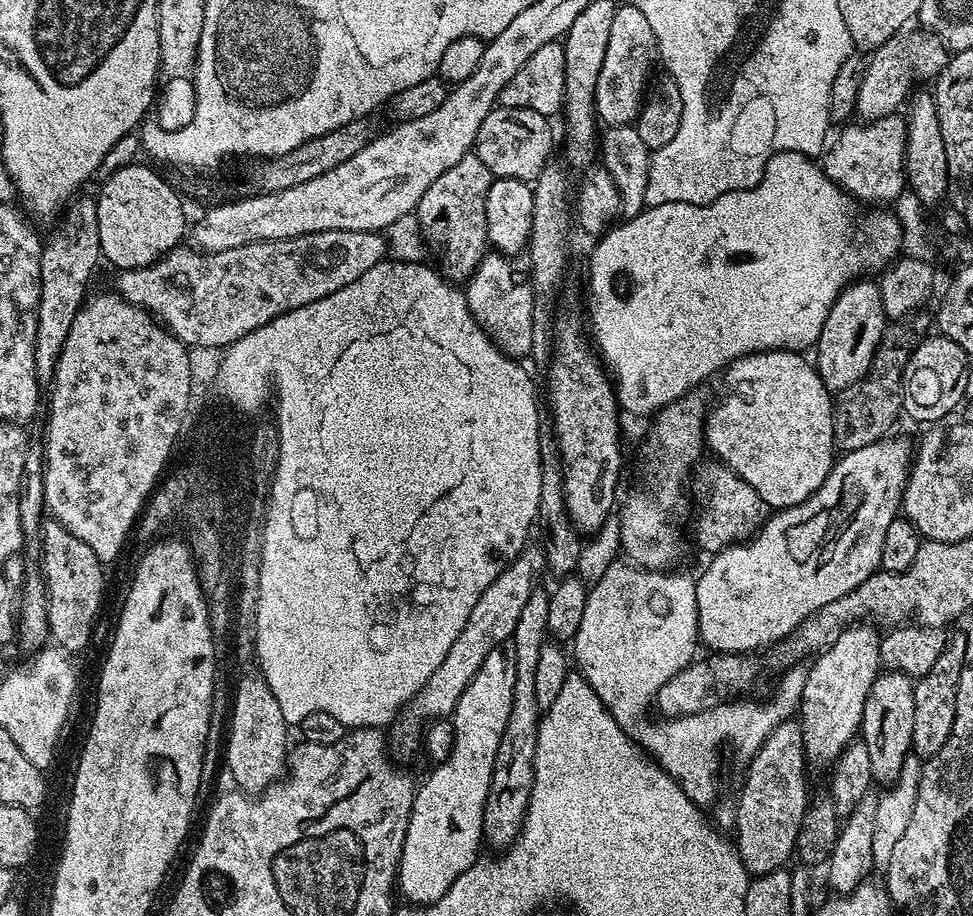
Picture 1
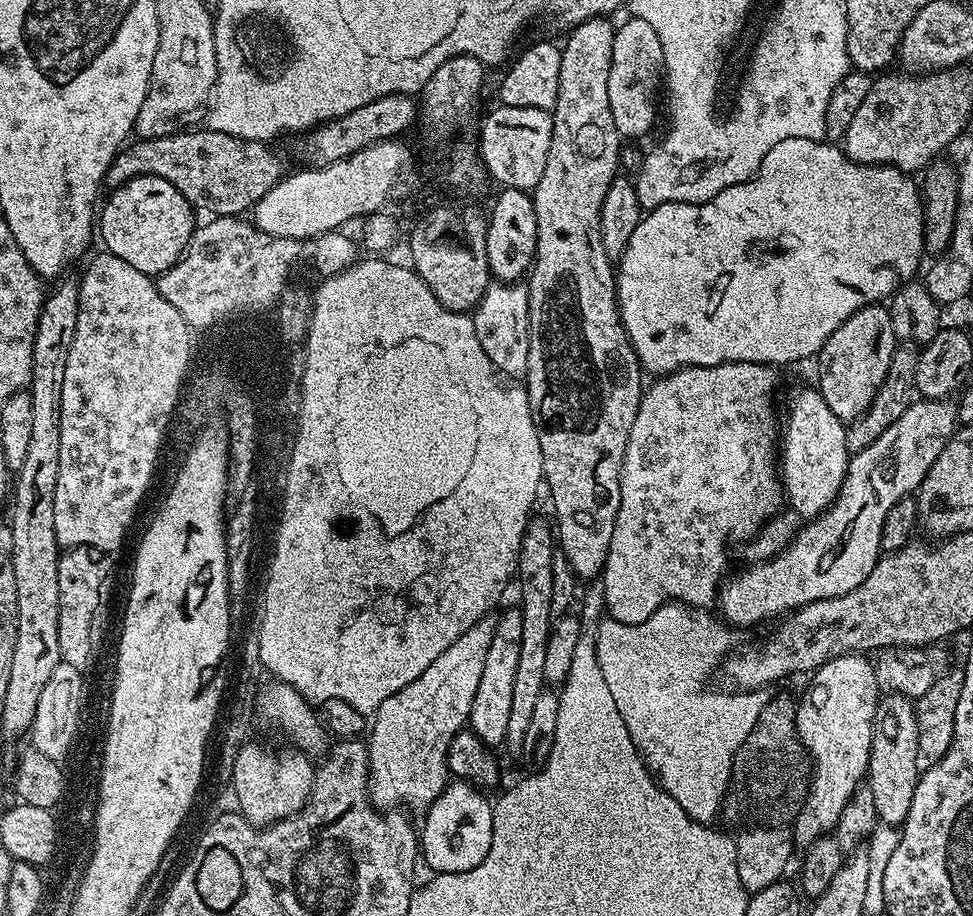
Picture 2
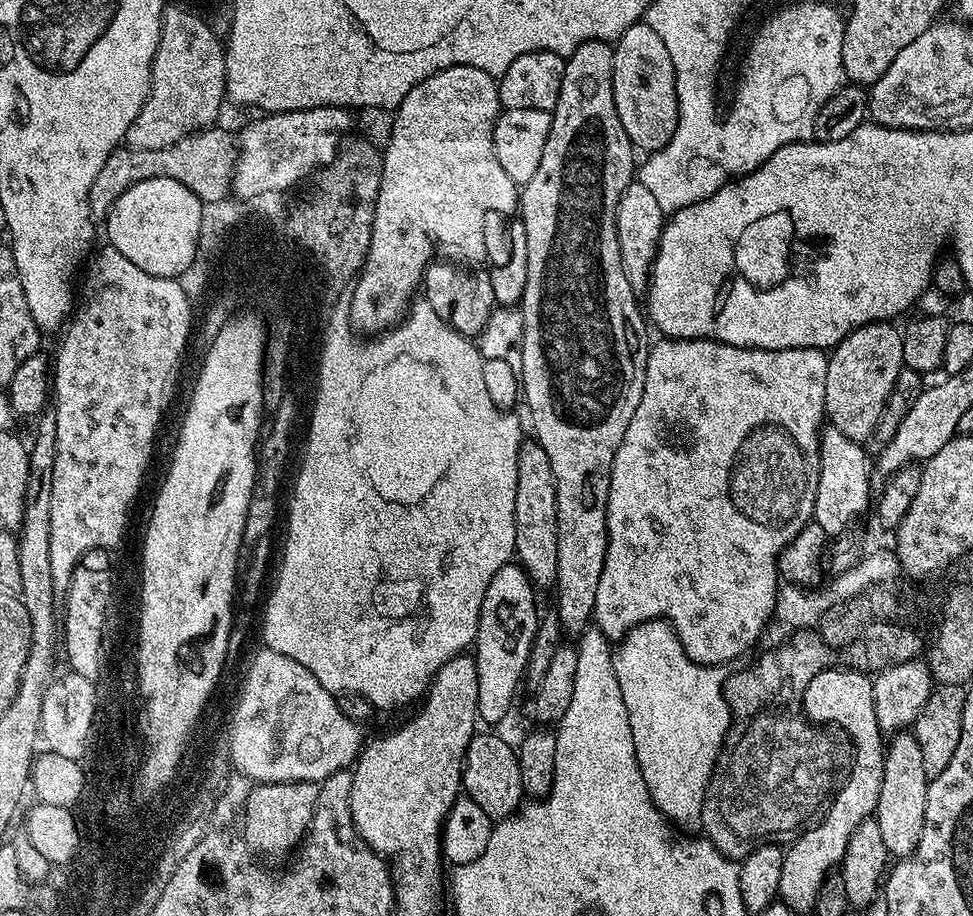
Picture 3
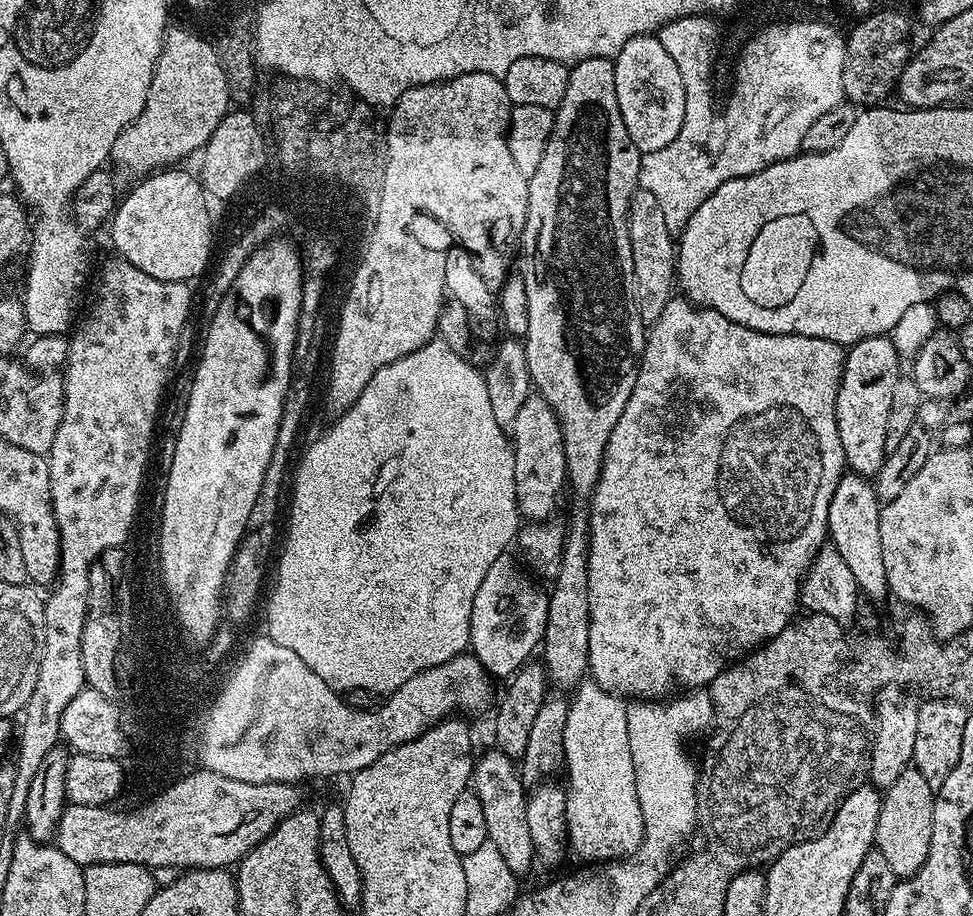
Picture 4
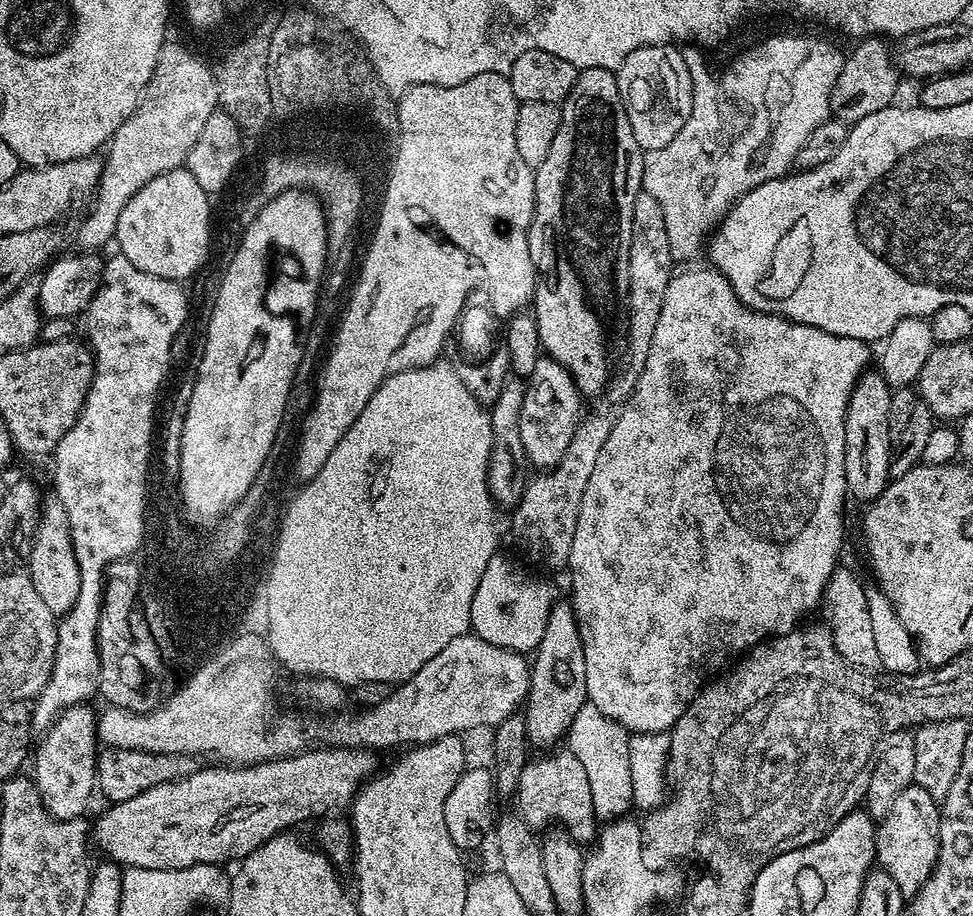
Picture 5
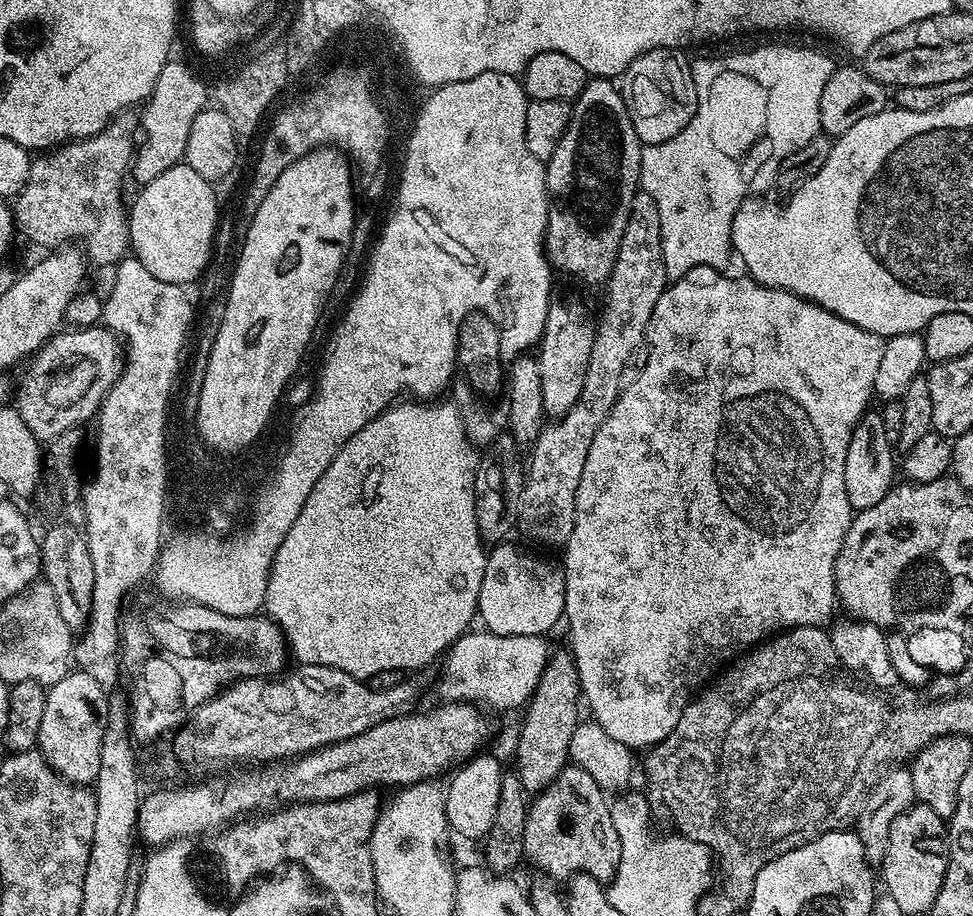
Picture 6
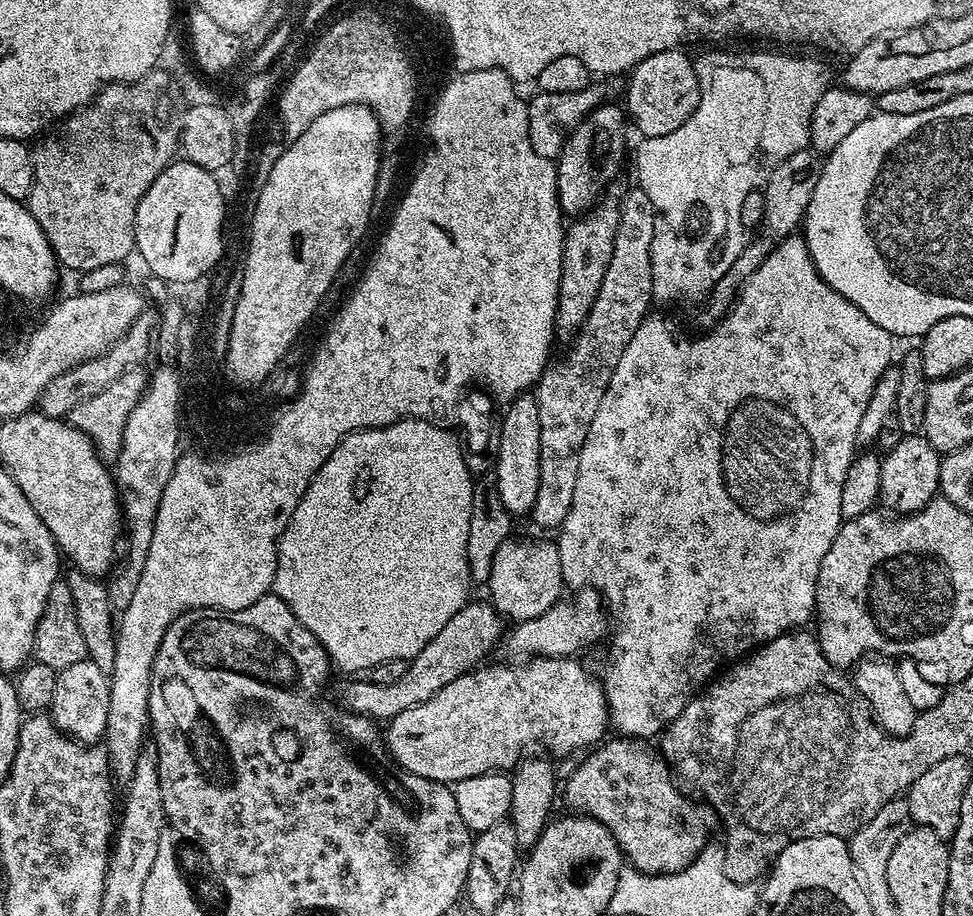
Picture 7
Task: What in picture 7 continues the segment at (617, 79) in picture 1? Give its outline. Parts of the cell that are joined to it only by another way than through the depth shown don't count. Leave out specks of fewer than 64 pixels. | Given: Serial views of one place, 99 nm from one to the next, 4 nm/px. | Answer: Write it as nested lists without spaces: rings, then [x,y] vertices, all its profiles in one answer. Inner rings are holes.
[[[680,48],[650,54],[631,69],[628,80],[627,113],[636,123],[641,137],[665,136],[687,121],[699,104],[699,82],[695,76],[693,57]]]

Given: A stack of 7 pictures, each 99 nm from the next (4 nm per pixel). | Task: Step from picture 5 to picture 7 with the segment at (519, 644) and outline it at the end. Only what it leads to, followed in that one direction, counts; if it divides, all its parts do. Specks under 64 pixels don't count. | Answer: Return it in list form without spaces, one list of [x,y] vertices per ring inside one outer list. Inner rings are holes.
[[[507,538],[498,547],[498,552],[494,554],[493,568],[492,572],[489,575],[488,580],[486,581],[486,588],[490,595],[490,603],[496,607],[497,612],[500,613],[501,617],[507,618],[509,621],[512,619],[512,622],[519,622],[524,620],[536,620],[539,615],[545,614],[546,611],[550,610],[552,606],[556,604],[557,601],[561,599],[562,594],[560,591],[565,591],[566,585],[564,583],[564,575],[562,574],[562,562],[560,561],[560,549],[555,543],[552,544],[548,540],[514,540],[515,538]]]

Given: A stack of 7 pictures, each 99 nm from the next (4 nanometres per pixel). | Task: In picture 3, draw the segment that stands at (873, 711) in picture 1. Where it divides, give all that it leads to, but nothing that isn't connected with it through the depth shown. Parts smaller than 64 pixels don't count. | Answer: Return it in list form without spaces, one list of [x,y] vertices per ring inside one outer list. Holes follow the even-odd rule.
[[[908,730],[895,733],[886,744],[882,790],[878,790],[878,806],[874,813],[889,857],[911,856],[918,846],[918,838],[922,838],[922,826],[926,818],[929,779],[926,766],[922,766],[922,750],[918,746],[916,735]]]

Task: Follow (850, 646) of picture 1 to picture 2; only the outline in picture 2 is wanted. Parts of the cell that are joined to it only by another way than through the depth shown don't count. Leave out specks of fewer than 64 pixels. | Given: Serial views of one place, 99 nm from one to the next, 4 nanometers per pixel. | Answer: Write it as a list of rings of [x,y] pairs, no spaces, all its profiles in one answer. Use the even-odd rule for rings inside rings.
[[[864,654],[834,658],[811,673],[810,680],[812,685],[796,704],[796,736],[804,745],[804,751],[810,754],[808,797],[790,824],[793,841],[801,846],[813,844],[818,837],[829,835],[839,822],[842,810],[846,810],[846,802],[850,802],[856,789],[865,783],[872,745],[874,710],[882,695],[878,678],[874,678],[874,663]]]

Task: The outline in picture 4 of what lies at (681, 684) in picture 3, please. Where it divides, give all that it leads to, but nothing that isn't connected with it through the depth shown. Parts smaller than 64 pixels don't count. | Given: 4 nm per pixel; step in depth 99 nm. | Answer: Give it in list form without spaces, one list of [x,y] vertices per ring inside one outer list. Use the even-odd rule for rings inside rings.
[[[692,690],[680,694],[673,704],[668,702],[632,702],[628,704],[626,726],[630,734],[630,758],[634,758],[634,782],[638,790],[638,802],[642,806],[644,819],[644,843],[635,853],[634,859],[640,872],[631,874],[630,888],[637,892],[637,897],[647,897],[652,888],[665,879],[665,873],[656,872],[672,855],[676,848],[689,843],[690,837],[697,831],[696,782],[698,764],[688,752],[684,752],[684,743],[699,732],[707,733],[713,727],[712,697],[707,691]]]

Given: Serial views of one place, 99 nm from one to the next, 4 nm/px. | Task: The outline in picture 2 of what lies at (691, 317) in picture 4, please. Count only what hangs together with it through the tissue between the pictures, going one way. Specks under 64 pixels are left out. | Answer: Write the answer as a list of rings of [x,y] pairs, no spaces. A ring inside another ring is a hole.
[[[750,362],[680,368],[677,372],[653,379],[653,384],[643,389],[638,414],[634,418],[634,426],[630,426],[630,438],[626,442],[626,454],[620,475],[618,518],[614,522],[614,538],[610,538],[610,550],[602,571],[604,607],[611,619],[623,624],[637,624],[650,618],[650,614],[654,614],[663,604],[669,602],[679,602],[701,610],[711,609],[711,604],[713,607],[717,603],[722,581],[729,571],[728,543],[731,540],[745,542],[751,539],[781,510],[786,497],[778,475],[778,424],[776,428],[776,408],[772,405],[772,395],[776,392],[776,372],[775,367]]]

